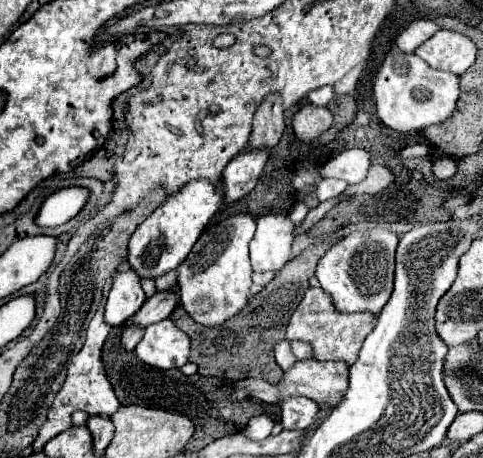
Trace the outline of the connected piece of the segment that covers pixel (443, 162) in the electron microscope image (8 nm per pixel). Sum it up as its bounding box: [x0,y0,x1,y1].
[434,157,456,179]

